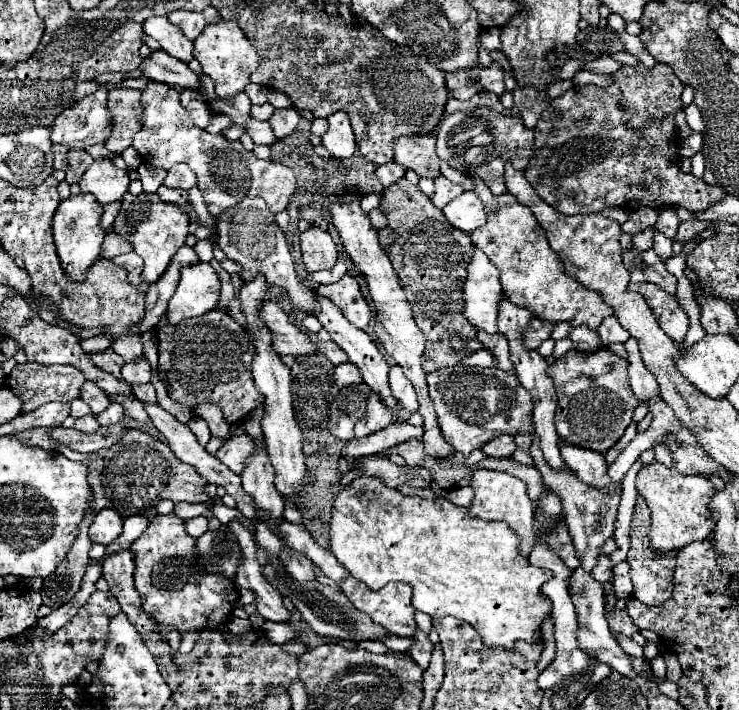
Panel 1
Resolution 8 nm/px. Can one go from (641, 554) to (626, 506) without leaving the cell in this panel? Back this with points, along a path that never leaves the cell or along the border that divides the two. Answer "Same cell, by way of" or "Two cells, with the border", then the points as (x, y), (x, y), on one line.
Two cells, with the border (626, 561), (630, 548), (627, 535), (628, 527), (630, 527), (634, 503), (638, 493)

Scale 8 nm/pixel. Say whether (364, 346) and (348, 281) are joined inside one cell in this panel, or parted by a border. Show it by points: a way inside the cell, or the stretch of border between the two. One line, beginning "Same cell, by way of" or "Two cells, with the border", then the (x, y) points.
Two cells, with the border (316, 293), (332, 300), (333, 304), (337, 305), (343, 316), (354, 327), (365, 331)

